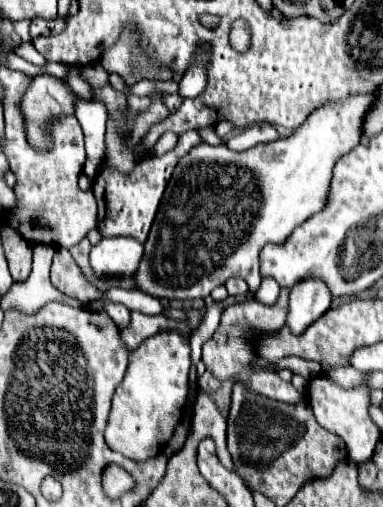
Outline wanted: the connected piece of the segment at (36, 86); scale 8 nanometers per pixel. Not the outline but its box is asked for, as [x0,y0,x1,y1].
[20,74,76,150]

